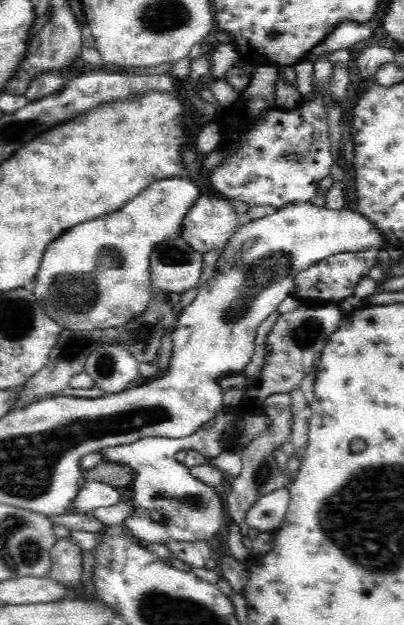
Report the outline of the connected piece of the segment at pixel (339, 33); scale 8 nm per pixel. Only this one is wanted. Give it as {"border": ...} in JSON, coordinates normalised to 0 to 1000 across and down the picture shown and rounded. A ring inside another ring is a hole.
{"border":[[[847,32],[827,42],[827,48],[802,61],[800,67],[780,74],[755,91],[775,104],[797,91],[814,91],[839,77],[871,77],[881,67],[921,61],[923,48],[906,35]]]}

